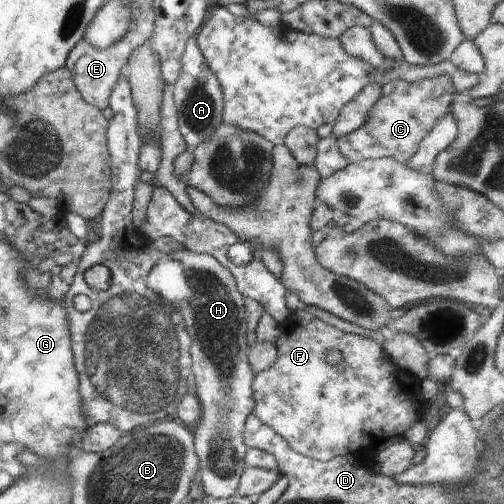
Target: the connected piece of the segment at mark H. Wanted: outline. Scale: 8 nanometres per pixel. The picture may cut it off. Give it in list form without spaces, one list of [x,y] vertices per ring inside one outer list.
[[[184,248],[162,256],[150,269],[145,283],[150,290],[163,298],[163,302],[170,303],[172,309],[183,316],[187,333],[191,338],[191,369],[195,378],[196,394],[202,407],[201,419],[194,426],[196,431],[193,432],[193,441],[199,458],[198,472],[203,492],[215,499],[231,497],[236,494],[240,477],[246,468],[244,457],[248,448],[243,434],[246,419],[255,407],[252,388],[255,372],[247,359],[250,346],[247,344],[245,297],[238,290],[232,273],[212,255],[190,252]]]

